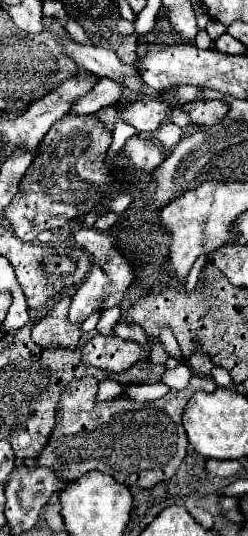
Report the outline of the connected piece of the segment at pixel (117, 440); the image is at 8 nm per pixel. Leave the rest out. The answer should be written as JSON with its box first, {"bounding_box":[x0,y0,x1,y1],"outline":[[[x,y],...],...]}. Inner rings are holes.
{"bounding_box":[37,376,217,488],"outline":[[[193,376],[187,390],[170,389],[163,398],[155,402],[133,402],[127,396],[119,396],[115,400],[95,404],[97,380],[73,380],[59,400],[57,426],[45,450],[37,458],[37,466],[55,468],[55,472],[61,474],[61,478],[65,478],[67,482],[77,480],[91,470],[97,470],[113,476],[117,482],[127,486],[153,488],[155,484],[169,480],[187,456],[189,442],[165,440],[165,432],[167,436],[181,434],[181,416],[189,398],[199,390],[213,392],[215,388],[217,384],[213,382],[213,378]]]}

